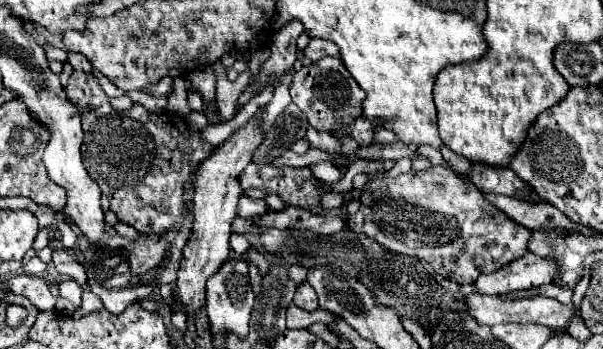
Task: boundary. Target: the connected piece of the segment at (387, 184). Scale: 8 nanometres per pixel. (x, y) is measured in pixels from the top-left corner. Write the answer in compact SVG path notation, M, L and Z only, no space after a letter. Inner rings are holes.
M431 166L425 172L407 172L397 178L377 178L367 182L361 194L361 208L355 216L349 216L347 226L359 234L369 236L387 252L409 254L423 262L429 262L433 270L457 284L473 284L479 274L495 272L501 266L521 258L527 252L527 240L531 230L517 224L495 206L491 206L475 184L463 182L453 170L443 166Z

